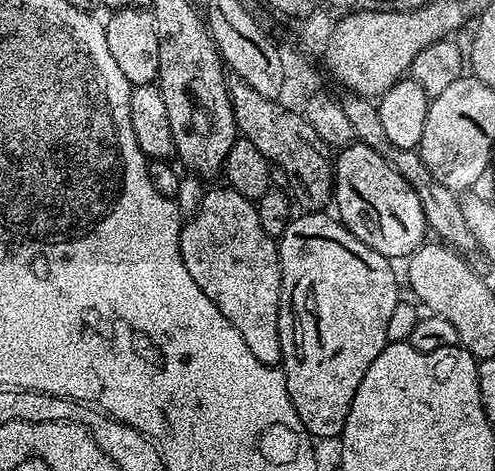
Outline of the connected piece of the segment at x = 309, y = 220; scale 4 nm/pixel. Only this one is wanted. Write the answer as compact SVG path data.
M303 211L301 213L303 214L300 217L299 214L292 216L291 221L285 227L283 236L277 241L279 266L281 267L281 299L279 300L279 338L283 352L281 368L289 387L289 399L293 403L297 415L301 415L301 423L307 428L307 432L315 439L319 439L319 437L338 438L345 427L345 419L349 415L353 395L357 395L357 387L361 387L361 379L365 379L365 371L369 371L369 363L373 363L373 359L377 359L377 355L381 355L383 348L389 344L387 339L389 318L393 315L393 307L397 307L401 300L401 294L399 294L401 281L400 278L399 281L395 278L389 258L373 251L373 247L361 243L361 239L357 239L357 235L349 232L342 221L334 216L326 217L326 212L323 211Z

